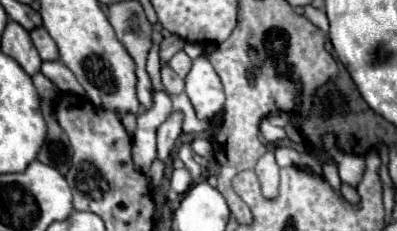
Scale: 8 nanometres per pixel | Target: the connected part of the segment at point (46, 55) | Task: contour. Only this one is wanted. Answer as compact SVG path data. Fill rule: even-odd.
M44 28L32 30L30 36L32 36L32 42L34 42L42 60L58 60L58 46Z

